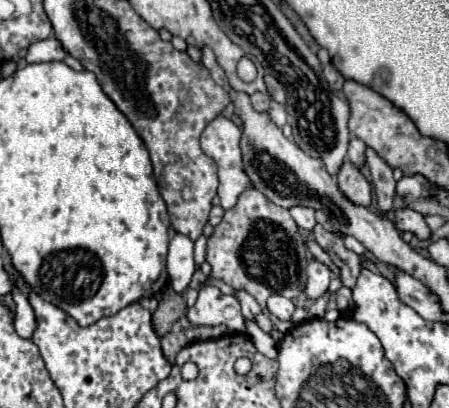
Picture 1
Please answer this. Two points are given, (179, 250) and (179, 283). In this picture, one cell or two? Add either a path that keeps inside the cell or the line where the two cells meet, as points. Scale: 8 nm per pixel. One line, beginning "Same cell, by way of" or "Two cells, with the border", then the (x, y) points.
Same cell, by way of (176, 264), (185, 280)

